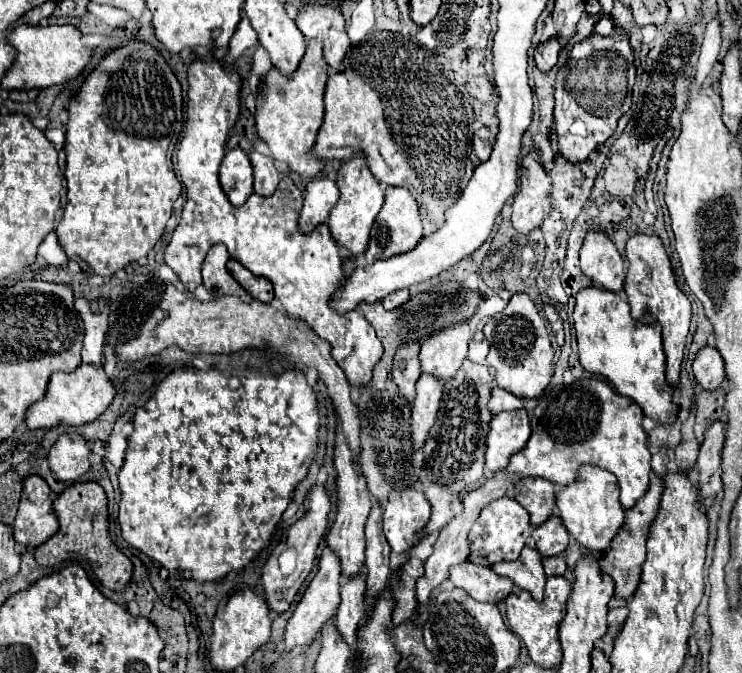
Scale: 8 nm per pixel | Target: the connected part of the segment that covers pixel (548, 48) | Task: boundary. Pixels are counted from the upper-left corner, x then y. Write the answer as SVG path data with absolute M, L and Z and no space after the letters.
M552 36L548 42L540 44L536 50L534 50L534 60L536 60L536 66L540 72L548 72L556 66L556 60L558 60L558 52L560 52L560 42L556 36Z

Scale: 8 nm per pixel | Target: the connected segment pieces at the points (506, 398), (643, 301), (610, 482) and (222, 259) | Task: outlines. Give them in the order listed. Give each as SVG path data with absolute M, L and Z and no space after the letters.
M494 388L492 398L488 402L488 408L492 410L492 414L500 414L504 410L518 410L522 406L524 406L524 402L520 398L516 398L512 392L502 390L502 388Z
M640 232L634 234L626 242L626 260L628 260L628 272L626 272L624 290L628 294L632 316L656 318L662 324L662 340L664 340L664 352L666 352L666 378L670 384L678 384L680 364L684 358L684 342L688 336L690 316L692 316L690 300L676 286L672 264L668 260L668 254L662 246L660 236L646 236Z
M582 466L578 470L578 478L558 490L556 506L568 534L574 536L578 544L590 552L608 552L612 538L624 524L624 508L620 504L618 482L608 470L596 466Z
M214 244L208 250L208 256L206 256L204 264L202 264L202 278L204 278L206 290L214 298L238 296L242 302L250 302L252 296L226 270L228 260L230 260L230 254L228 254L224 244Z

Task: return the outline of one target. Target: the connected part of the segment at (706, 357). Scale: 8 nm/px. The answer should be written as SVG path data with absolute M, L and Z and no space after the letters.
M704 346L696 354L692 370L694 370L696 382L700 382L702 388L706 388L706 390L716 390L726 380L724 360L714 346Z

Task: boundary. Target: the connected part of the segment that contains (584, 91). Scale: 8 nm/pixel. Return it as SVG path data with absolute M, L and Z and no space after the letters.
M614 28L610 36L590 34L572 46L570 58L558 70L554 82L554 120L560 154L566 160L586 160L590 152L594 152L614 134L620 116L624 116L632 104L632 88L628 76L636 76L636 66L634 50L622 28Z

